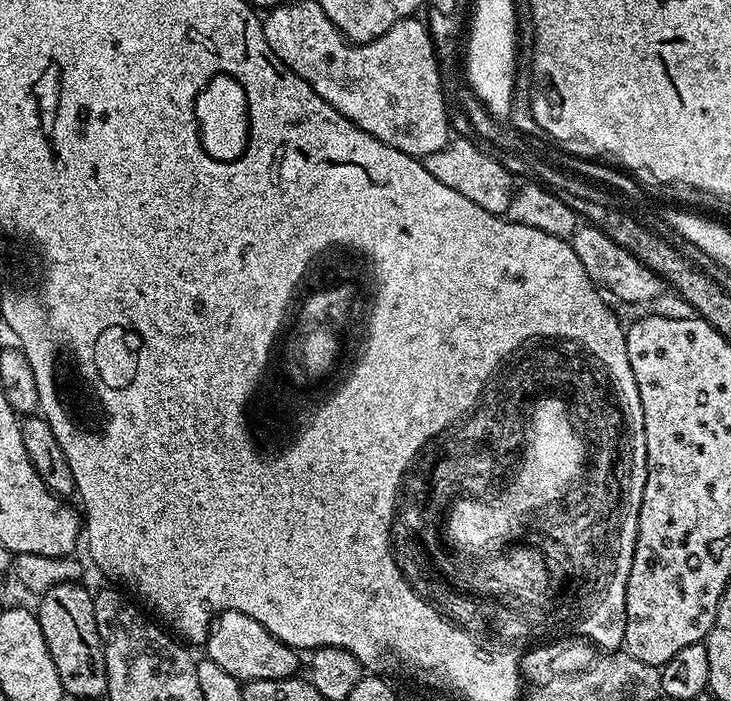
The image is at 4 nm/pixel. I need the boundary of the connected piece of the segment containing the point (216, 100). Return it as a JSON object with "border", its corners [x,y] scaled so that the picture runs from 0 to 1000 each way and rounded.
{"border":[[[298,107],[293,113],[279,113],[279,120],[274,120],[274,127],[269,131],[263,131],[263,171],[268,177],[271,185],[271,208],[274,217],[279,217],[285,223],[285,228],[291,231],[326,231],[327,228],[339,228],[339,217],[342,215],[342,197],[345,195],[345,170],[342,168],[342,146],[337,140],[335,130],[331,123],[317,108]]]}

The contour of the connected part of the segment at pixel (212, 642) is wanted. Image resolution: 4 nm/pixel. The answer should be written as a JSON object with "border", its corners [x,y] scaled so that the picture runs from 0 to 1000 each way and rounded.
{"border":[[[326,870],[300,874],[289,892],[282,914],[283,940],[290,942],[304,956],[309,956],[320,969],[330,973],[350,969],[391,969],[404,966],[410,959],[412,932],[358,893],[342,876],[331,876]]]}

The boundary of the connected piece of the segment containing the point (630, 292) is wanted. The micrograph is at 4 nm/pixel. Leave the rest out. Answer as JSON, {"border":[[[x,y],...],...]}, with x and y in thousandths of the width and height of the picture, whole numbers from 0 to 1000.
{"border":[[[808,322],[789,324],[780,338],[780,347],[785,362],[791,362],[791,374],[802,385],[802,391],[810,398],[811,405],[819,408],[828,418],[844,422],[848,428],[856,428],[862,434],[891,435],[893,428],[900,427],[911,417],[908,399],[891,388],[867,362],[862,362],[845,345],[840,345],[824,328]]]}

